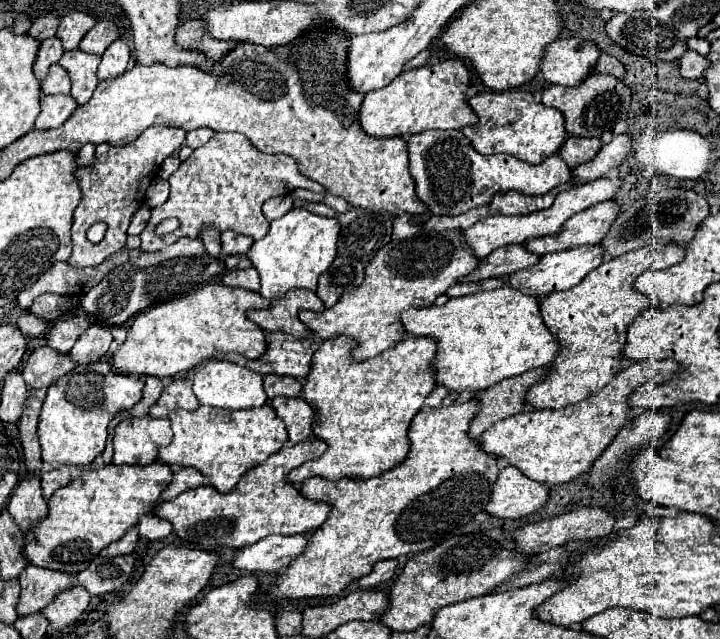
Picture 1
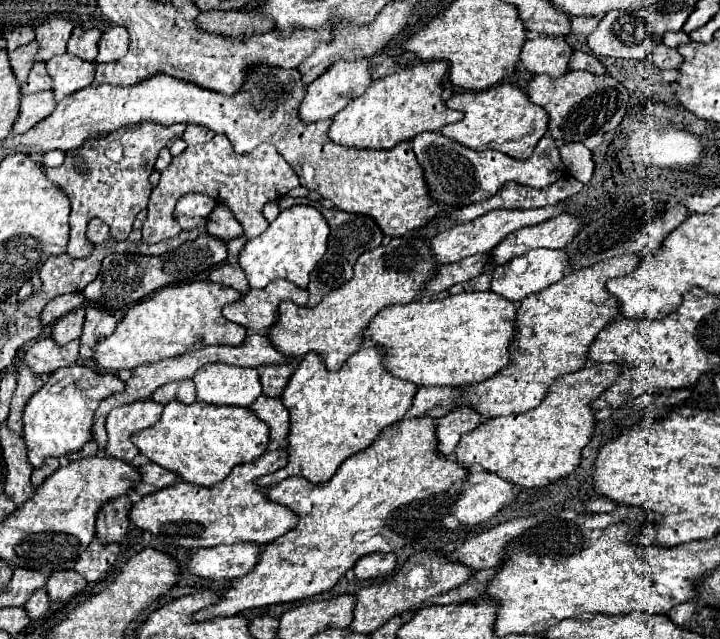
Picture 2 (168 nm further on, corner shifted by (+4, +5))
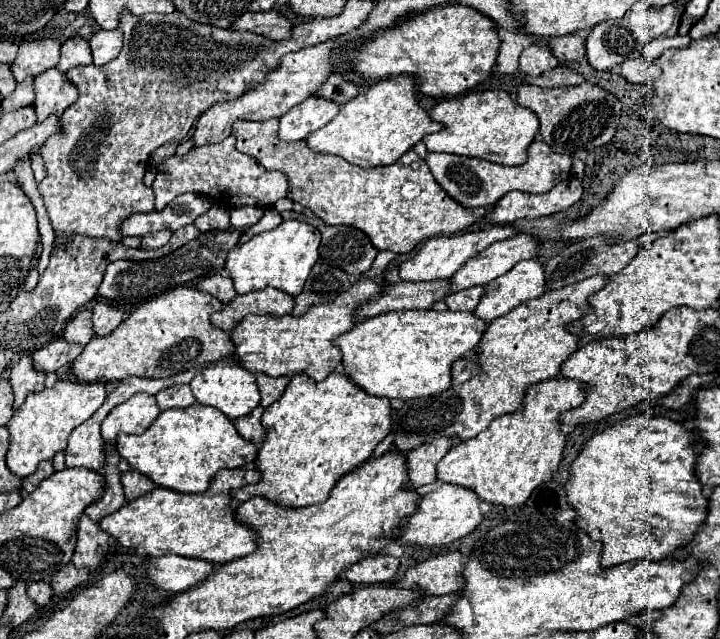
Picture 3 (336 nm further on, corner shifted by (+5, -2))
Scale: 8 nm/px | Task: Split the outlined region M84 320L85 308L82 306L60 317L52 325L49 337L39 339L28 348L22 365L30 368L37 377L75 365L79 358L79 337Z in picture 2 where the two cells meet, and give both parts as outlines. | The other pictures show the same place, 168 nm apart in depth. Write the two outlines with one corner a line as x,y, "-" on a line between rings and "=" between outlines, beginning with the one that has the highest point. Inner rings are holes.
78,307
60,317
55,324
52,325
50,336
58,346
67,345
70,341
79,340
81,337
83,323
85,320
85,308
=
51,337
39,339
26,351
22,365
30,368
34,375
42,377
56,369
75,365
79,358
79,340
58,346

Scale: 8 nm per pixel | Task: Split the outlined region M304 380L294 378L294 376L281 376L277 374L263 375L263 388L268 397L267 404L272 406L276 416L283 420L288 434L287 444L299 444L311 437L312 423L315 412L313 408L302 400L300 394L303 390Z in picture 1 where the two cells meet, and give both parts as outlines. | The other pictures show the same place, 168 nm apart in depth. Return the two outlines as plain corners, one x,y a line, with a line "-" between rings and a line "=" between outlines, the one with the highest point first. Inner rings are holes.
263,375
263,388
268,401
275,397
300,397
303,383
304,380
294,378
294,376
=
275,397
267,401
276,416
283,420
288,434
287,444
299,444
311,437
315,412
301,397

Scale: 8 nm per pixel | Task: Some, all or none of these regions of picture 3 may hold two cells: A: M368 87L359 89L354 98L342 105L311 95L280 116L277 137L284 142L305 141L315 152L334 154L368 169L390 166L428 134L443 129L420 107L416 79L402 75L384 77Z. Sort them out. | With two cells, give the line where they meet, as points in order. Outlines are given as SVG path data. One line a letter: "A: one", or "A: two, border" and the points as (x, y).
A: two, border (340, 105), (338, 112), (329, 121), (312, 131), (304, 140)

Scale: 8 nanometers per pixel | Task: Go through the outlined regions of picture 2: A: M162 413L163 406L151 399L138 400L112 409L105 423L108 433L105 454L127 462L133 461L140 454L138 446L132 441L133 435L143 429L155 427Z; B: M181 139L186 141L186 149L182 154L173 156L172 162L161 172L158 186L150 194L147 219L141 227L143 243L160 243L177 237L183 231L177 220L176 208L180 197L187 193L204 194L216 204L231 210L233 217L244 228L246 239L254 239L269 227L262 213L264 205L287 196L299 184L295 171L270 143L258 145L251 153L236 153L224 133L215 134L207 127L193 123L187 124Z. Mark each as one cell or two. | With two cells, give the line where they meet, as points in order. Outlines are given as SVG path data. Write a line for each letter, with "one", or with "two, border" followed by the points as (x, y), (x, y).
A: one
B: two, border (214, 133), (206, 142), (187, 146)

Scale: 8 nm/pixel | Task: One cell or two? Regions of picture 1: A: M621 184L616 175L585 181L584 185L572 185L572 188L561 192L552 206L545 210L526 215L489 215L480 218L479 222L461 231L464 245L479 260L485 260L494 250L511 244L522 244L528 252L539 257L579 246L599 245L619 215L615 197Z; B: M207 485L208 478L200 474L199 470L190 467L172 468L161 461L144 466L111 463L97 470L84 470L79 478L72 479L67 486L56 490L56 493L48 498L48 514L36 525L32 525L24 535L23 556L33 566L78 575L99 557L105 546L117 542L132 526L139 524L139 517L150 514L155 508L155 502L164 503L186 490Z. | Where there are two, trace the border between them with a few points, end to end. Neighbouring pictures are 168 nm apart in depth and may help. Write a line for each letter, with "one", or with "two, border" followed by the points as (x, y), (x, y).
A: two, border (614, 199), (605, 199), (578, 211), (554, 233), (530, 237), (523, 245)
B: two, border (172, 468), (171, 479), (159, 494), (158, 501)

